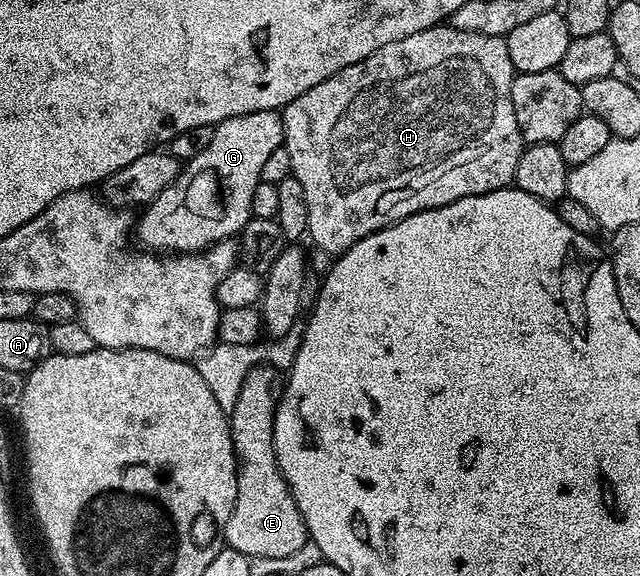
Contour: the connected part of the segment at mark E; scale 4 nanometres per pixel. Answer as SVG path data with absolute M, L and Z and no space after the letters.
M255 367L243 376L237 405L229 412L231 440L235 446L237 473L237 501L233 513L223 530L226 546L230 550L257 557L289 557L309 541L307 526L289 493L289 485L277 465L273 429L275 410L283 396L284 376L275 367Z

